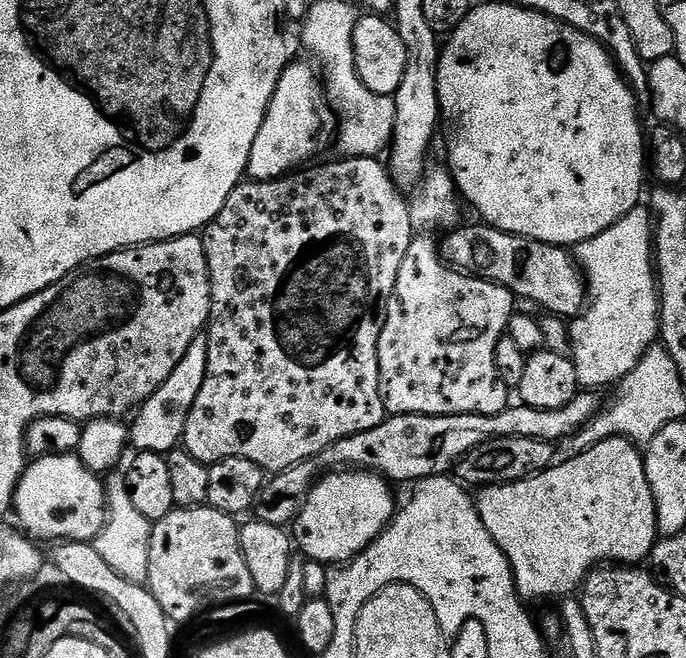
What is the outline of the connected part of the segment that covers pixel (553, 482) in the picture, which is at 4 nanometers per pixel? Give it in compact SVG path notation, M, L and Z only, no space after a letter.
M623 436L606 438L582 454L553 463L537 476L527 476L525 480L509 484L489 484L479 489L478 495L474 503L482 526L490 530L490 538L494 538L502 554L506 554L516 591L528 602L540 595L564 598L575 593L572 591L583 585L588 573L605 562L639 565L639 560L647 561L651 557L658 539L654 494L646 478L641 449Z

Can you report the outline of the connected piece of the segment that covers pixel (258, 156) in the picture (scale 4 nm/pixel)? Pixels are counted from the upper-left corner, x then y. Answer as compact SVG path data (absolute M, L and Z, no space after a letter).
M289 63L280 76L266 110L266 118L258 130L258 138L254 138L254 146L250 150L247 175L251 179L277 180L280 176L297 171L311 161L308 159L320 144L322 80L317 69L308 64Z

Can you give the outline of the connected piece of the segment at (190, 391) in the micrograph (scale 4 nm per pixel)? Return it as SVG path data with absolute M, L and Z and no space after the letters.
M201 334L190 342L190 350L174 366L174 374L158 386L158 390L139 405L135 413L136 421L130 424L130 444L137 452L159 452L167 454L184 439L186 418L194 406L194 398L198 398L198 390L202 390L202 382L206 378L206 362L208 361L208 338Z

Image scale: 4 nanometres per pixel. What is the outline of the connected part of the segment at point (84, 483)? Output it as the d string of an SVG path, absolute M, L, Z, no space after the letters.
M79 455L41 456L33 459L20 476L13 500L19 527L36 542L89 543L101 532L107 516L105 485L81 462Z

